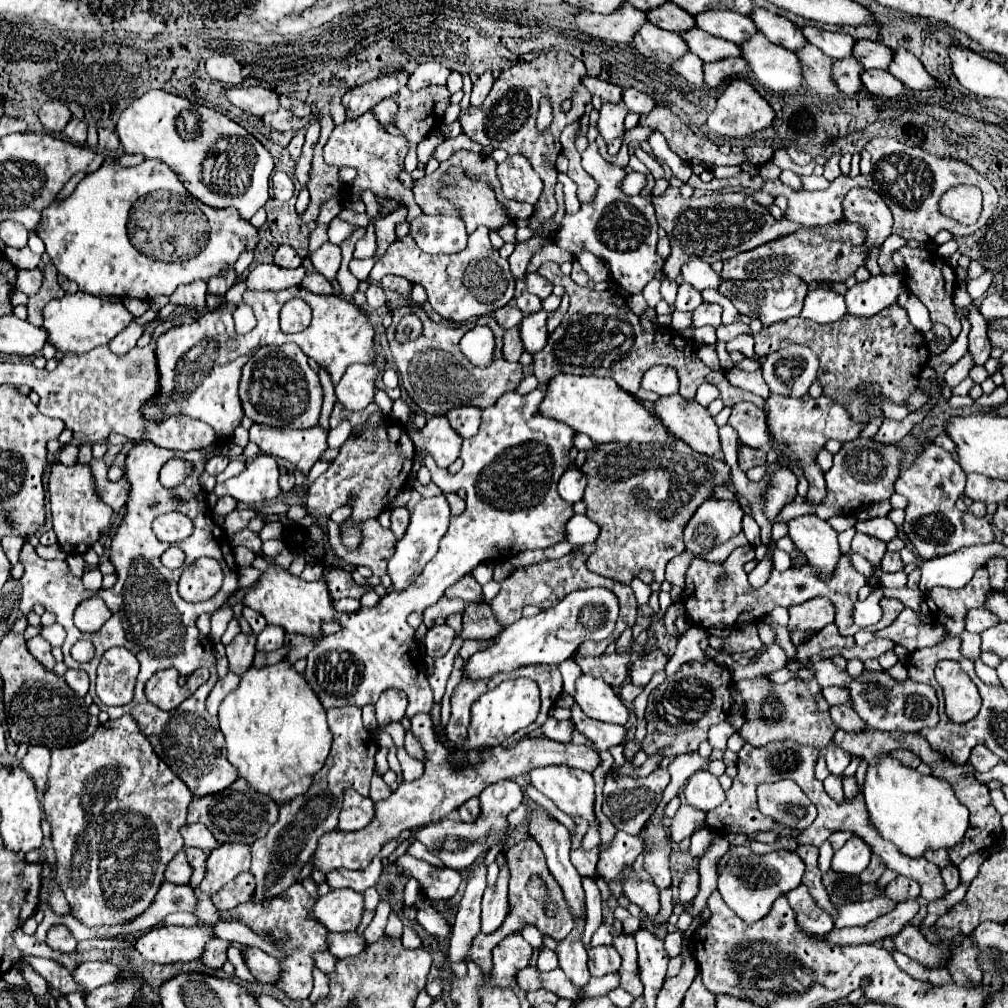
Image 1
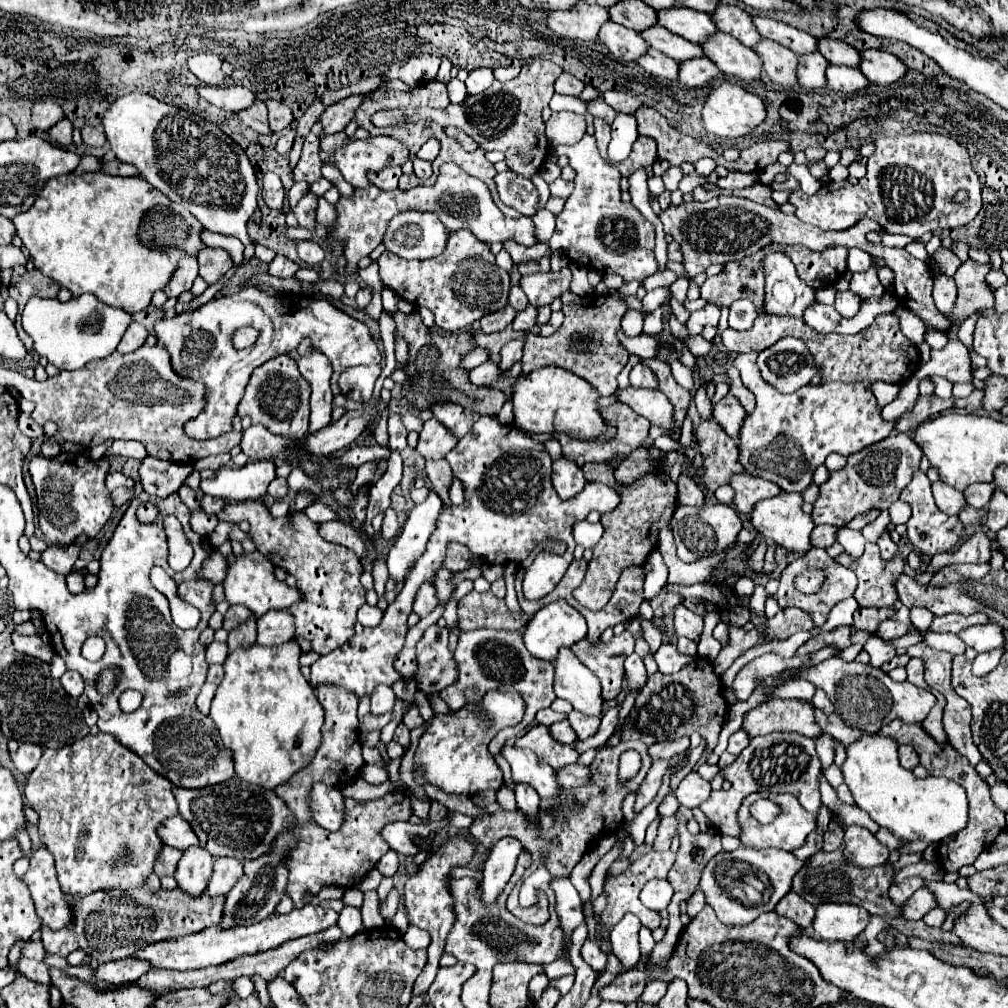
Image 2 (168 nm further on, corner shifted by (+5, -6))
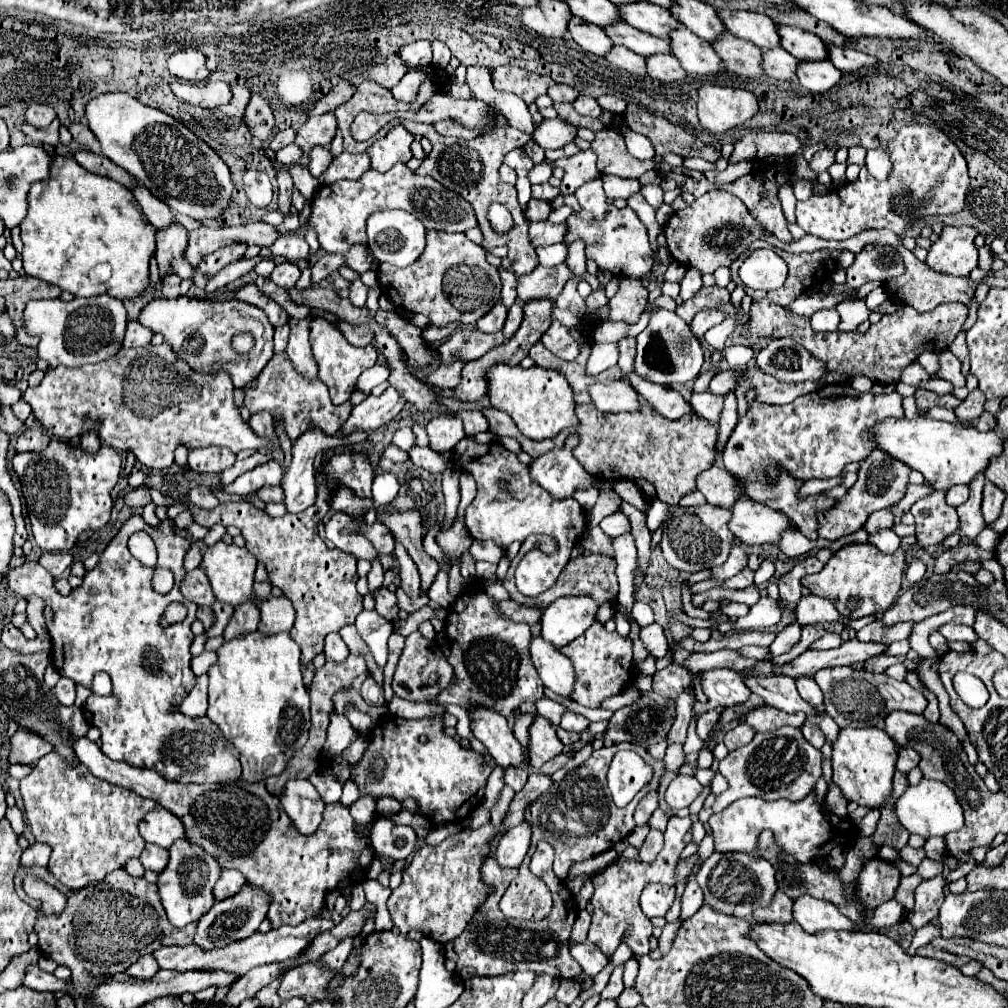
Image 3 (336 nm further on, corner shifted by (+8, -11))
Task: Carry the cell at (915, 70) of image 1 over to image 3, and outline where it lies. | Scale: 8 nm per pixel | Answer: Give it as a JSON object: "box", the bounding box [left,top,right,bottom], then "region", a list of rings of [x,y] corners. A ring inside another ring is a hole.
{"box":[827,44,877,72],"region":[[[827,44],[827,60],[831,60],[831,64],[841,72],[855,72],[861,66],[863,68],[877,66],[877,60],[873,56],[847,46],[833,46],[833,44]]]}

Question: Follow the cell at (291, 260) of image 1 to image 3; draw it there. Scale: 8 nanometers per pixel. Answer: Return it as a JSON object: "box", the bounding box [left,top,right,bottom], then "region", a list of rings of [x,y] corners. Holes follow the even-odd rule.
{"box":[269,262,301,288],"region":[[[285,262],[285,264],[277,264],[269,278],[281,288],[293,288],[295,282],[299,280],[299,276],[301,276],[301,270],[295,264]]]}

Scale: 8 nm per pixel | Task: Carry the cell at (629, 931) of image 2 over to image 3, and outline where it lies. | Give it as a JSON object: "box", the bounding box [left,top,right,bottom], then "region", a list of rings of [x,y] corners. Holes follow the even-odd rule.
{"box":[601,966,623,998],"region":[[[617,966],[615,972],[611,974],[609,984],[601,992],[601,998],[617,998],[623,992],[623,980],[621,980],[621,976],[623,976],[623,966]]]}

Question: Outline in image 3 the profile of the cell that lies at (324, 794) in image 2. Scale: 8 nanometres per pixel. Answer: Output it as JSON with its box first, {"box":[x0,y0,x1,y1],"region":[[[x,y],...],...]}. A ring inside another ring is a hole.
{"box":[279,780,325,834],"region":[[[289,780],[279,792],[279,802],[297,832],[311,834],[317,830],[325,804],[309,780]]]}

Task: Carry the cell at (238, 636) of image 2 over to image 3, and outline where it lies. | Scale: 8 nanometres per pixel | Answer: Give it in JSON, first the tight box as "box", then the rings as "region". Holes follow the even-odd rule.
{"box":[223,602,259,638],"region":[[[243,602],[235,606],[235,612],[225,628],[223,638],[235,638],[247,632],[255,632],[259,626],[259,608],[253,602]]]}

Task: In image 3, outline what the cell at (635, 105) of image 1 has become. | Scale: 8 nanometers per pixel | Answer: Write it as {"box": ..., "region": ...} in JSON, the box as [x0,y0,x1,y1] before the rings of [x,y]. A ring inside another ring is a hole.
{"box":[597,96,627,114],"region":[[[599,96],[597,102],[599,102],[599,106],[601,106],[603,110],[615,112],[615,114],[623,114],[623,112],[625,112],[625,106],[627,106],[625,100],[621,100],[621,98],[617,98],[617,96]]]}

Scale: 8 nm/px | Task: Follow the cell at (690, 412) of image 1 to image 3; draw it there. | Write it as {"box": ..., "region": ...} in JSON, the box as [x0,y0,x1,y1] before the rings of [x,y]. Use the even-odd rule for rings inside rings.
{"box":[589,380,641,412],"region":[[[627,380],[617,382],[595,382],[589,388],[593,404],[601,412],[635,412],[641,408],[641,398],[633,392]]]}

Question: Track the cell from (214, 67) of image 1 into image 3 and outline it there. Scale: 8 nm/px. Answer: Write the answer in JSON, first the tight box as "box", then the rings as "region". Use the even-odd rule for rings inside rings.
{"box":[167,50,209,82],"region":[[[179,50],[169,56],[167,68],[173,76],[187,82],[205,82],[209,70],[205,66],[205,56],[199,50]]]}

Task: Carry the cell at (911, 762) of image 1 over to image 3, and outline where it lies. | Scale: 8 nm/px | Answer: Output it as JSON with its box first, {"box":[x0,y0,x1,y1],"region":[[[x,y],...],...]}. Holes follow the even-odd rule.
{"box":[897,748,921,774],"region":[[[901,748],[901,750],[899,750],[897,768],[907,774],[911,768],[915,768],[915,766],[919,764],[919,760],[921,760],[921,756],[919,756],[915,750],[911,750],[911,748]]]}

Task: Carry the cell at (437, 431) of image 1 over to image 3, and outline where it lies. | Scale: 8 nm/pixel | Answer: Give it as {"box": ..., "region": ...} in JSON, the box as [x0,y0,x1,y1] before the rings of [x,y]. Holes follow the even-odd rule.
{"box":[425,416,465,452],"region":[[[437,416],[429,420],[425,426],[429,440],[431,440],[431,450],[435,452],[451,452],[455,444],[465,438],[463,432],[463,422],[457,416]]]}

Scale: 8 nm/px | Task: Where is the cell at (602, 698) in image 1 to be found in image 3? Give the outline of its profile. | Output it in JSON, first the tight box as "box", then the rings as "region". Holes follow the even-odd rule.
{"box":[529,634,575,698],"region":[[[541,634],[531,636],[529,652],[543,684],[555,694],[569,698],[575,678],[575,674],[571,672],[571,660],[567,660],[567,656],[563,656],[551,642],[543,640]]]}

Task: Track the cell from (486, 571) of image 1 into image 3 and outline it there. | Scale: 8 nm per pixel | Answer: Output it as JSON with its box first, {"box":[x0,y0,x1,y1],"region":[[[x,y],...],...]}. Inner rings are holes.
{"box":[485,582,511,600],"region":[[[495,582],[495,584],[485,586],[485,592],[487,592],[491,598],[495,598],[495,600],[509,600],[509,598],[511,598],[509,592],[503,588],[501,582]]]}

